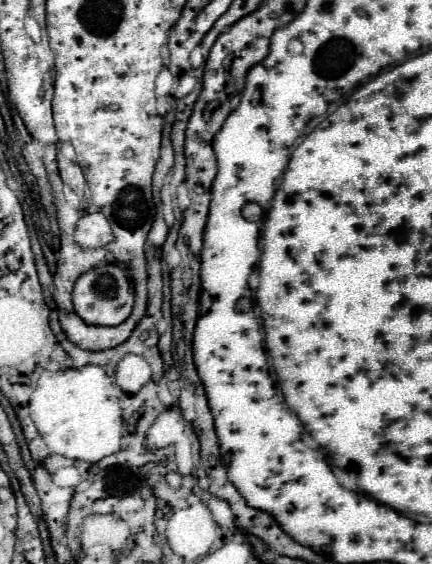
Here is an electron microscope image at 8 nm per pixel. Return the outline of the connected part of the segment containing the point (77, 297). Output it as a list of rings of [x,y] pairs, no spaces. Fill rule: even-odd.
[[[101,264],[79,276],[73,288],[73,306],[87,324],[117,326],[125,322],[133,310],[133,282],[123,268],[115,264]]]

